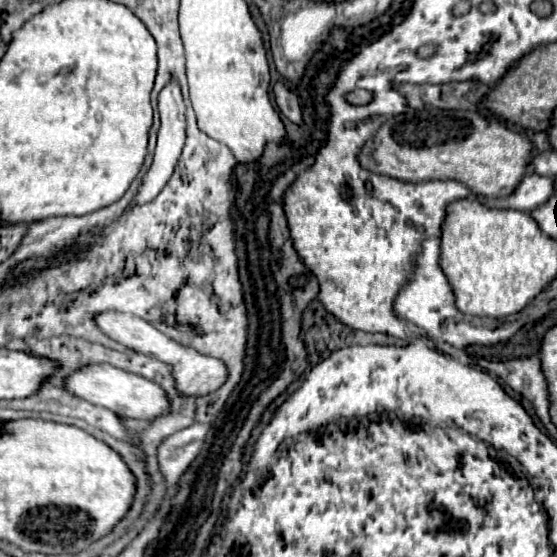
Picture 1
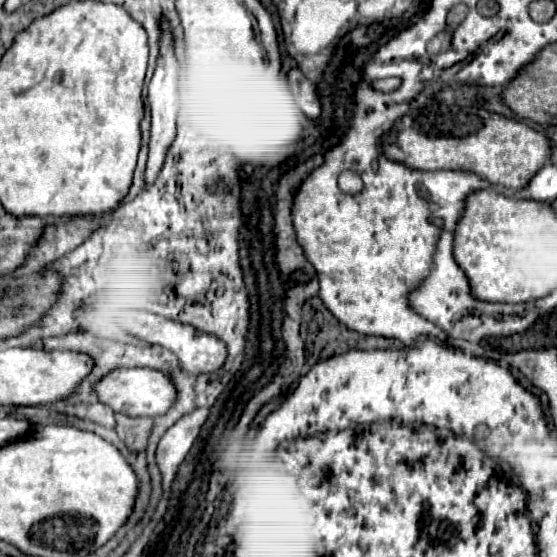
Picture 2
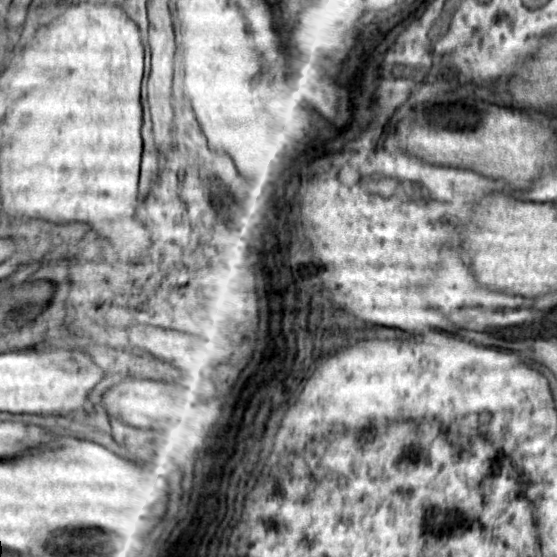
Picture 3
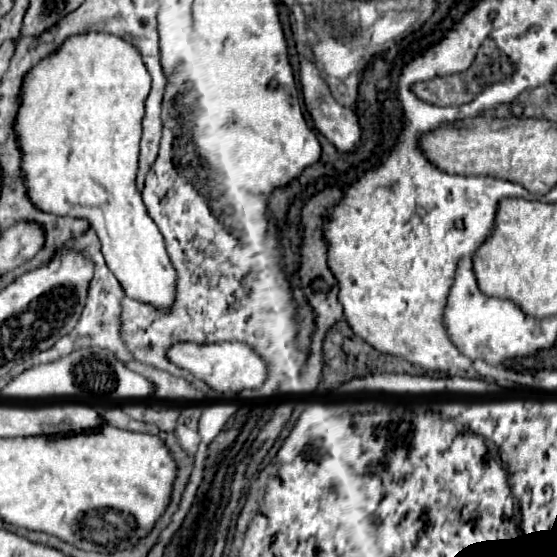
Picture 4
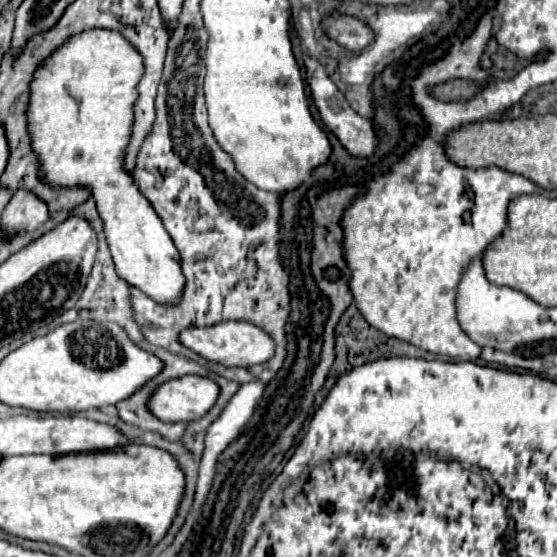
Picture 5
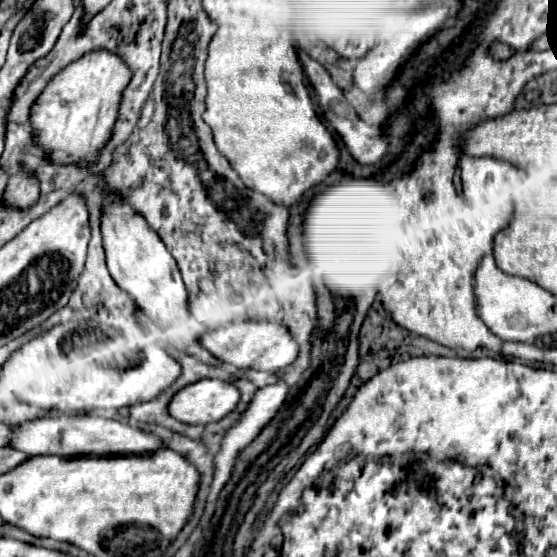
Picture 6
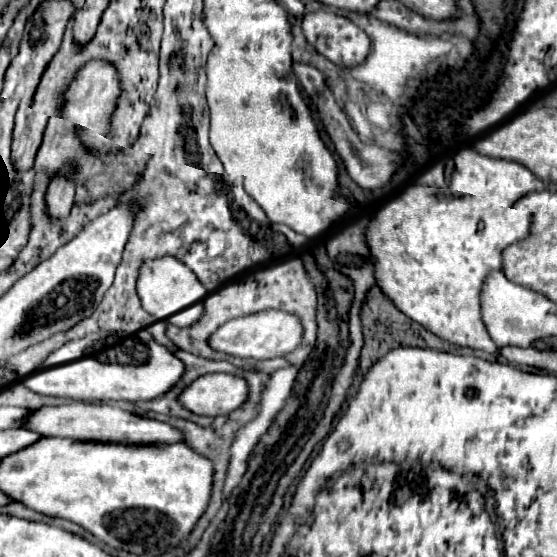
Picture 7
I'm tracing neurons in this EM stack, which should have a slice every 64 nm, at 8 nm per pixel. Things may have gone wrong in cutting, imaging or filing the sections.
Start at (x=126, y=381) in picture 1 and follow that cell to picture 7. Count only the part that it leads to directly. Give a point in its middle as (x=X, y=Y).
(x=216, y=395)

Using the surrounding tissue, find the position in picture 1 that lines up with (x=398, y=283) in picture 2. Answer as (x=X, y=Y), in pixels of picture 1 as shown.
(x=397, y=287)

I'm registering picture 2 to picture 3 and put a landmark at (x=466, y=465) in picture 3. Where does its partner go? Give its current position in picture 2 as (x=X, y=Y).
(x=462, y=479)

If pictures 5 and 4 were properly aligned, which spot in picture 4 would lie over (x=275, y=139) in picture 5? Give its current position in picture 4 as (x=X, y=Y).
(x=272, y=145)

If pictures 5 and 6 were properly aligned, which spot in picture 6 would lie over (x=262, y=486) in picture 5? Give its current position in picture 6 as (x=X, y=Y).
(x=269, y=484)

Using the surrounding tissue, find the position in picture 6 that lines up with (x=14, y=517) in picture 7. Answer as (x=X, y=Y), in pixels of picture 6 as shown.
(x=21, y=541)

